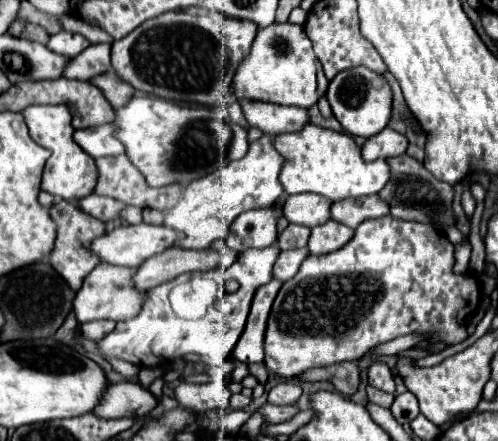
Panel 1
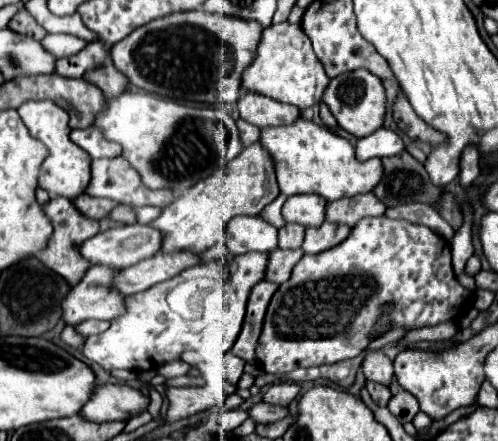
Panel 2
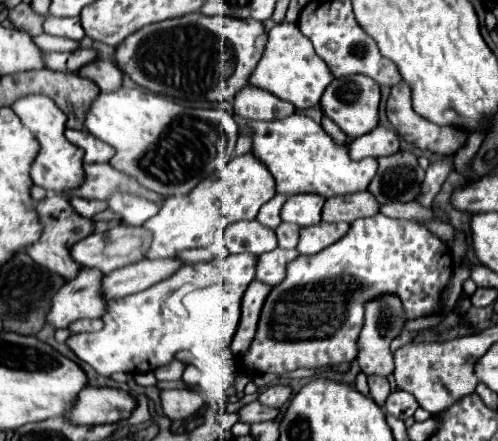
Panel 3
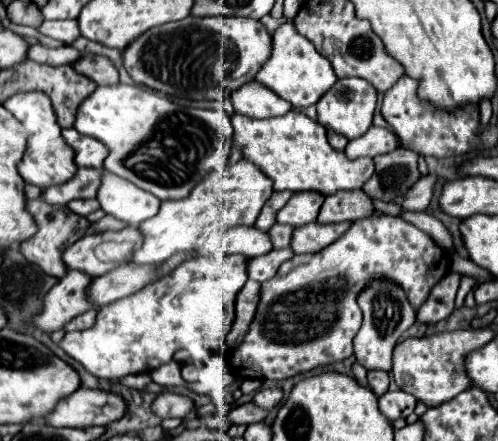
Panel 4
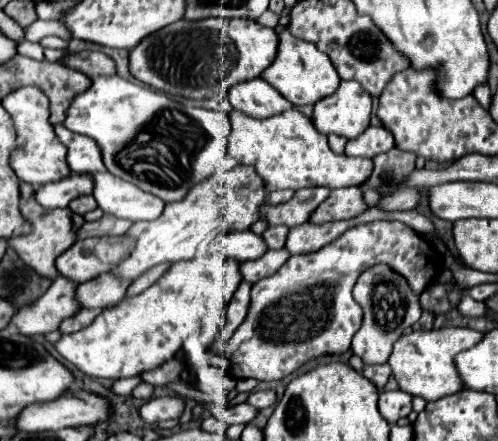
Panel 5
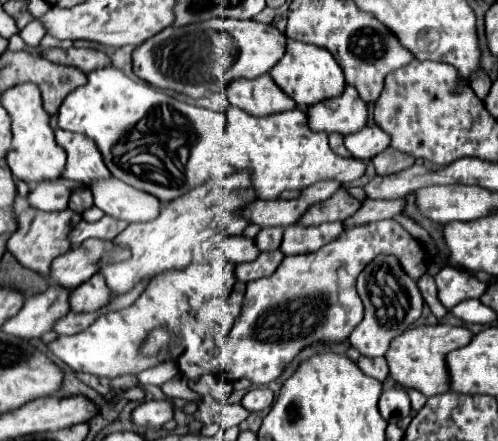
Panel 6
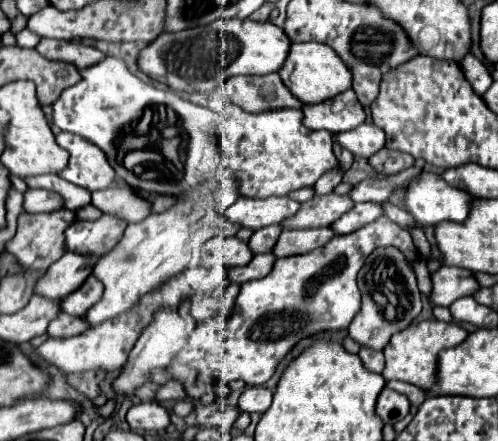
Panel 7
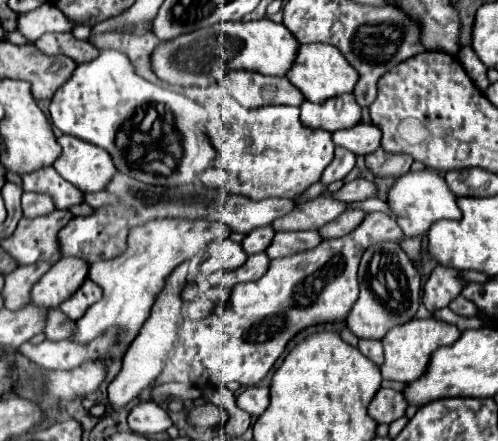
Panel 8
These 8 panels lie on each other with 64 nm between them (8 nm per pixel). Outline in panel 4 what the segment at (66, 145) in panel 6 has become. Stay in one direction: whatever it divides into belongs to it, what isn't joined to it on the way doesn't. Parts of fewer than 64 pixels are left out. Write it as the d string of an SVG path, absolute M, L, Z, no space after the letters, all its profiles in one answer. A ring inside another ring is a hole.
M72 128L62 130L62 138L74 150L74 162L78 168L104 168L108 148L94 138L82 136Z

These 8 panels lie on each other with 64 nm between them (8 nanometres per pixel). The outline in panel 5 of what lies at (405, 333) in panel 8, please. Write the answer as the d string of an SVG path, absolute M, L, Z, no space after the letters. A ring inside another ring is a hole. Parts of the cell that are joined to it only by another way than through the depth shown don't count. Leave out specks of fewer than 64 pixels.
M470 328L414 330L410 334L400 336L400 340L392 348L388 364L392 368L392 374L400 390L412 396L422 396L424 400L438 400L462 388L456 366L454 366L454 356L462 350L472 348L480 338L482 338L482 332L476 332Z

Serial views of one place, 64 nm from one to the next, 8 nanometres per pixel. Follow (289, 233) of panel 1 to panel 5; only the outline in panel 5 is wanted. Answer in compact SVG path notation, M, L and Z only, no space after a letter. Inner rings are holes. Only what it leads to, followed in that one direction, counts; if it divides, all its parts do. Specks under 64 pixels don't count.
M270 226L270 228L266 228L262 238L264 238L268 248L284 248L286 234L288 234L286 226Z

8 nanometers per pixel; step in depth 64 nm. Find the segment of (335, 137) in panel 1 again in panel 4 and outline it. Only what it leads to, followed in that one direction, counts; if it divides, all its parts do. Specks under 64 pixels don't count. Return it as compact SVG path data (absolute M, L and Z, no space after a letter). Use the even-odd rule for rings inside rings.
M290 110L284 116L266 120L232 114L232 126L232 146L242 152L242 158L256 164L264 174L268 174L270 180L274 180L274 190L316 190L328 196L338 190L362 188L362 184L374 174L372 158L348 160L344 152L336 152L328 144L326 130L302 112Z

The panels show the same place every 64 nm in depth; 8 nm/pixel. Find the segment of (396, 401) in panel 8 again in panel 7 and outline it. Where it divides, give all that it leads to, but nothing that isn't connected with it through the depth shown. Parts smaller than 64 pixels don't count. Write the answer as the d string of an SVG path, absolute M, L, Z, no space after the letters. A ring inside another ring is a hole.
M384 388L376 400L376 416L382 418L384 424L394 424L402 420L410 410L410 402L404 394Z

